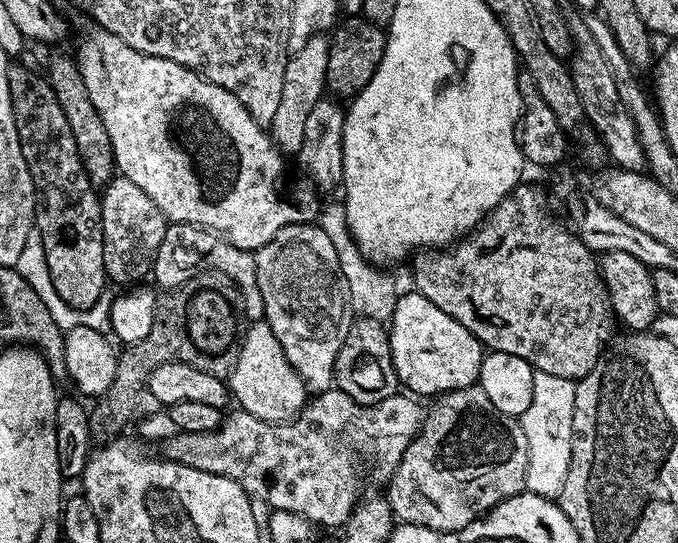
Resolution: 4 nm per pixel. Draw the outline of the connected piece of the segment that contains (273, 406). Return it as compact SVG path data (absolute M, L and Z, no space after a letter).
M252 322L243 329L240 353L230 373L230 396L241 409L254 418L271 424L283 424L295 420L310 399L304 379L290 366L282 350L282 342L274 338L267 322Z

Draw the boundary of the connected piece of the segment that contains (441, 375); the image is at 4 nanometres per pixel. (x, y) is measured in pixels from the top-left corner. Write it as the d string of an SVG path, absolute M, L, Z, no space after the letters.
M409 290L399 297L390 319L388 337L396 376L401 385L417 397L435 398L442 392L473 387L479 381L480 367L486 355L480 341L466 330L466 326L450 318L446 310L438 310L438 306L421 292Z

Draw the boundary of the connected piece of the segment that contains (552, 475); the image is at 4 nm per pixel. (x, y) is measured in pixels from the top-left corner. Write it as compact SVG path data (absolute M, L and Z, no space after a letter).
M536 372L534 398L530 398L530 407L526 409L526 414L519 417L528 443L528 469L524 483L527 491L549 498L560 495L562 482L566 482L566 470L570 466L572 453L575 393L576 381L558 378L558 374Z

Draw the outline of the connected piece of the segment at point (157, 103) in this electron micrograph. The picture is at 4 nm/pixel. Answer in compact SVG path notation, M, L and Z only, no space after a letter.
M91 18L85 21L84 33L80 36L80 45L77 46L76 52L74 51L74 59L80 65L82 82L86 82L86 94L90 94L90 102L94 102L94 110L98 110L102 118L102 126L106 126L106 134L110 134L110 144L116 158L116 172L130 178L130 182L136 183L153 200L154 206L162 210L165 220L174 224L196 224L200 228L207 228L223 236L234 246L255 253L256 249L266 246L266 242L270 242L270 238L274 238L278 230L295 224L310 224L320 216L320 204L316 205L308 196L299 196L298 193L291 192L284 185L285 153L276 147L271 131L258 123L250 114L250 110L246 110L246 106L242 106L242 102L238 102L238 98L230 94L230 90L222 90L222 86L210 83L199 71L182 66L178 62L139 52L134 50L134 46L126 46L126 42L118 38L118 34L110 34L110 30L106 30Z

